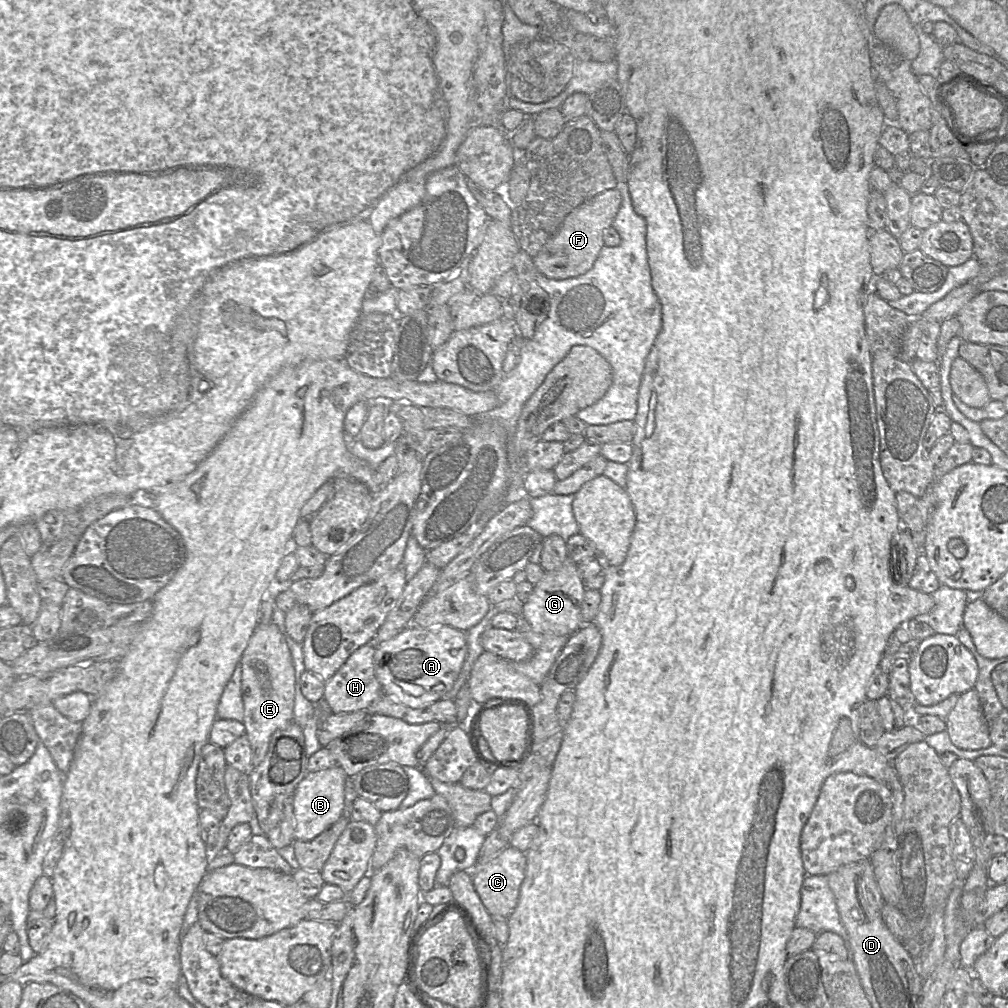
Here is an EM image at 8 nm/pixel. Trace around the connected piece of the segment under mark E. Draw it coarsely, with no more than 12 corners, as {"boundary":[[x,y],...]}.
{"boundary":[[273,622],[239,662],[243,725],[257,767],[294,720],[295,668]]}

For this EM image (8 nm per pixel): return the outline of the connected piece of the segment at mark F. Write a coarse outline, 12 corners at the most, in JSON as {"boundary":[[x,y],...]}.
{"boundary":[[614,188],[573,209],[532,258],[555,280],[589,271],[621,201]]}

